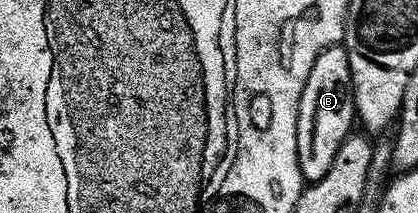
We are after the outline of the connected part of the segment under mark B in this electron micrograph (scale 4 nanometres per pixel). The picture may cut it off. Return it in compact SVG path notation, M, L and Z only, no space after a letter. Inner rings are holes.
M342 44L331 45L313 63L309 79L301 91L301 103L297 115L297 163L304 182L321 179L329 167L333 167L333 158L337 147L350 137L356 124L355 92L349 67L349 55Z

